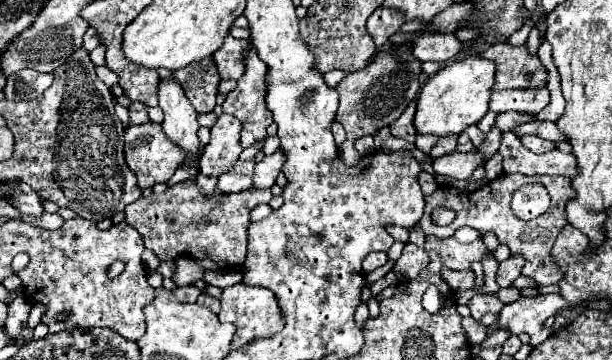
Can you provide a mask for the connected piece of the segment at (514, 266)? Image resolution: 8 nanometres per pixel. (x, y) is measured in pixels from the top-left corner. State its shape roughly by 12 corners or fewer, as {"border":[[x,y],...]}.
{"border":[[523,259],[499,263],[497,285],[511,287],[521,275]]}

